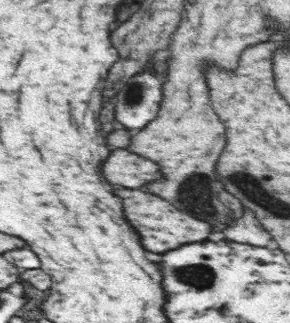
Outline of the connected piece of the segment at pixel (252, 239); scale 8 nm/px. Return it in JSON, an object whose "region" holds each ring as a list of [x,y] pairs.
{"region":[[[244,208],[244,216],[238,220],[236,226],[228,228],[224,232],[224,236],[232,242],[240,242],[240,244],[250,244],[250,246],[272,246],[272,238],[270,234],[258,224],[256,214],[252,214],[252,210]]]}

